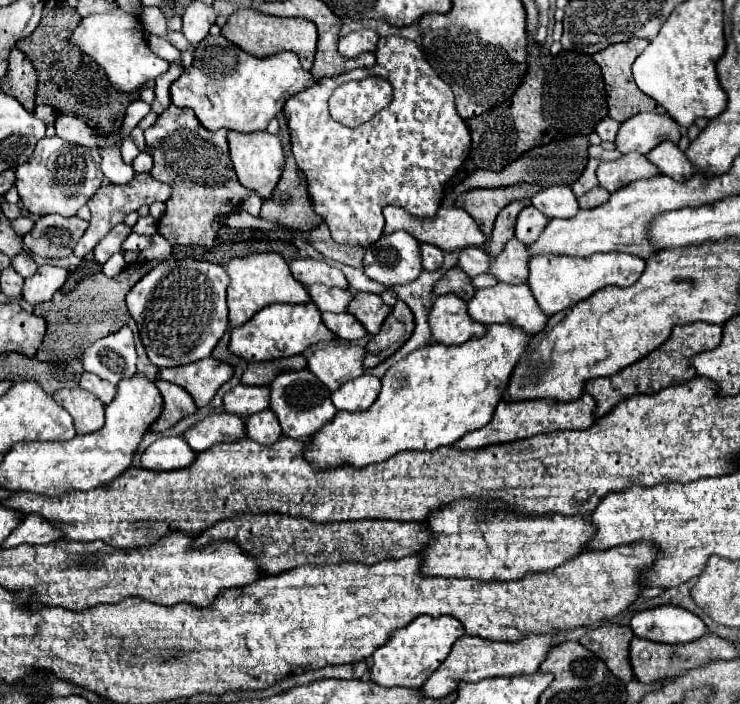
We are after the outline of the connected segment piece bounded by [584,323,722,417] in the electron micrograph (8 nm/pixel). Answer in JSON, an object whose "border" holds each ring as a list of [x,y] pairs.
{"border":[[[694,323],[694,325],[678,325],[678,327],[674,327],[672,329],[672,335],[668,337],[668,341],[662,343],[652,353],[648,353],[644,359],[632,363],[630,367],[626,367],[626,369],[610,375],[610,377],[596,377],[596,379],[586,381],[586,387],[584,387],[586,393],[590,393],[596,399],[596,403],[598,403],[596,415],[598,417],[606,415],[610,409],[614,409],[626,397],[632,397],[632,395],[638,395],[638,393],[652,395],[652,393],[658,393],[658,391],[662,391],[666,387],[682,385],[686,381],[694,379],[696,377],[696,371],[690,369],[688,359],[692,355],[702,353],[702,351],[716,349],[720,345],[720,339],[722,339],[722,327],[720,325]]]}

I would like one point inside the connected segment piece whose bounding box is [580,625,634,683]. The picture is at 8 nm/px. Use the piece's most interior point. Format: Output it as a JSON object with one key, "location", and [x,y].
{"location":[609,642]}

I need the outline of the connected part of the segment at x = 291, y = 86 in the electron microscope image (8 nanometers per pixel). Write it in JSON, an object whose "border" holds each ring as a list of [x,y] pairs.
{"border":[[[208,35],[196,45],[192,67],[172,83],[170,97],[174,105],[190,107],[198,121],[210,131],[226,127],[252,133],[256,129],[266,129],[268,123],[282,111],[286,99],[312,87],[312,83],[312,73],[302,69],[296,53],[286,51],[270,57],[254,57],[222,35]]]}

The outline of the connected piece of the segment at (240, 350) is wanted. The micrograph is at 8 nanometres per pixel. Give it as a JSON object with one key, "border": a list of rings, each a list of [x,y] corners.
{"border":[[[312,301],[302,305],[278,303],[260,309],[248,323],[232,329],[230,351],[246,361],[270,361],[278,357],[298,355],[318,341],[334,341],[334,333],[322,323],[320,311]]]}

